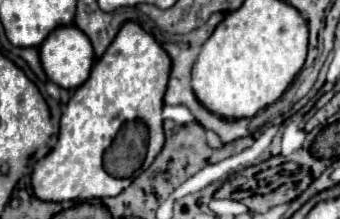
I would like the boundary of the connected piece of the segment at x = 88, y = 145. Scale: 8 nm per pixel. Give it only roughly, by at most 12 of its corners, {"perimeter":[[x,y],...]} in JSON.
{"perimeter":[[126,21],[34,165],[42,201],[116,197],[102,155],[128,117],[165,143],[172,61]]}

